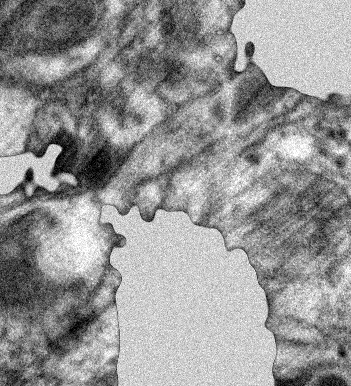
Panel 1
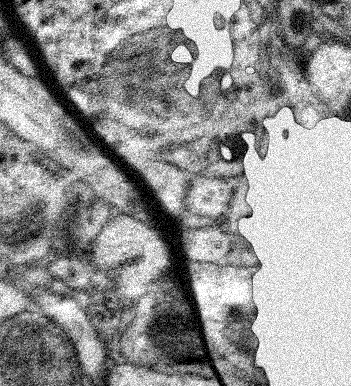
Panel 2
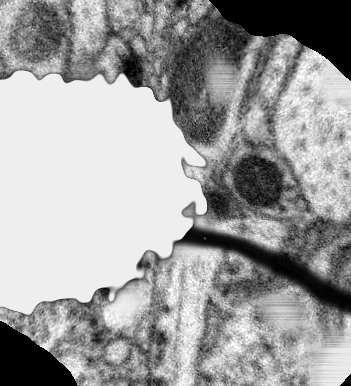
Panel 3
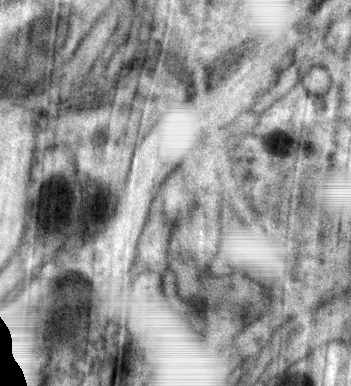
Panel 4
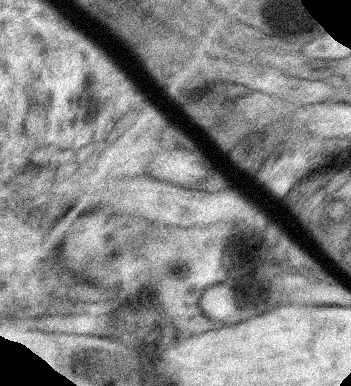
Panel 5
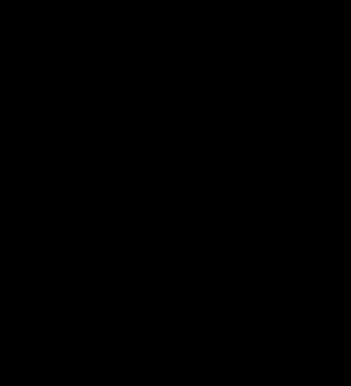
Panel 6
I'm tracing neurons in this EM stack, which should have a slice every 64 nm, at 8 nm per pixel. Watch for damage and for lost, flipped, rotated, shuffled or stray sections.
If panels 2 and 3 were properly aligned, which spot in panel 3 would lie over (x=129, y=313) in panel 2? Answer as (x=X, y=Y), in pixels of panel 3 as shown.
(x=275, y=224)

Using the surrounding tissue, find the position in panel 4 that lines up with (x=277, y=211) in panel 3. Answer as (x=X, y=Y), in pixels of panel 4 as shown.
(x=58, y=161)

